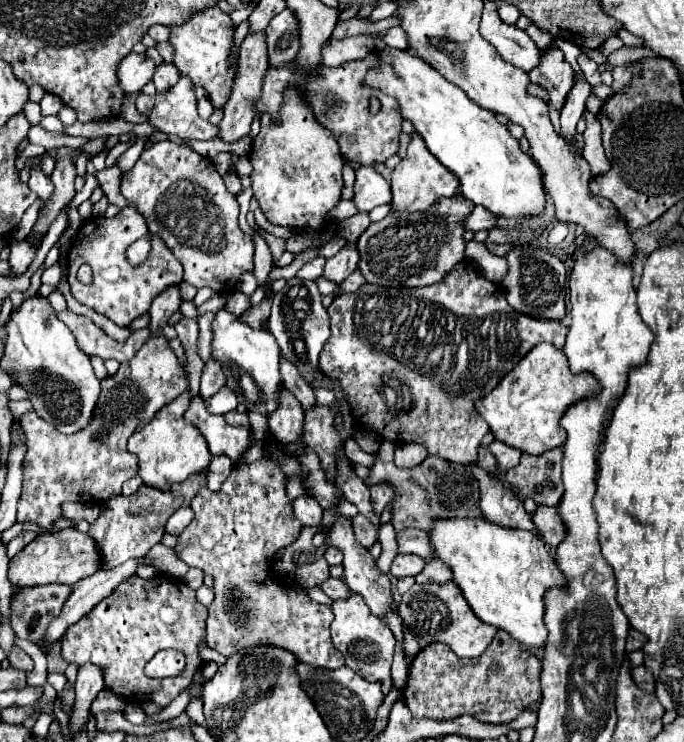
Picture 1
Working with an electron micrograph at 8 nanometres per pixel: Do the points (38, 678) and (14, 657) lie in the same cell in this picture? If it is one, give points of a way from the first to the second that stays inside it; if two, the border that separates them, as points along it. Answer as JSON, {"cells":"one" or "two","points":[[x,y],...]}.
{"cells":"two","points":[[16,646],[25,651],[33,660],[33,670],[27,676]]}

